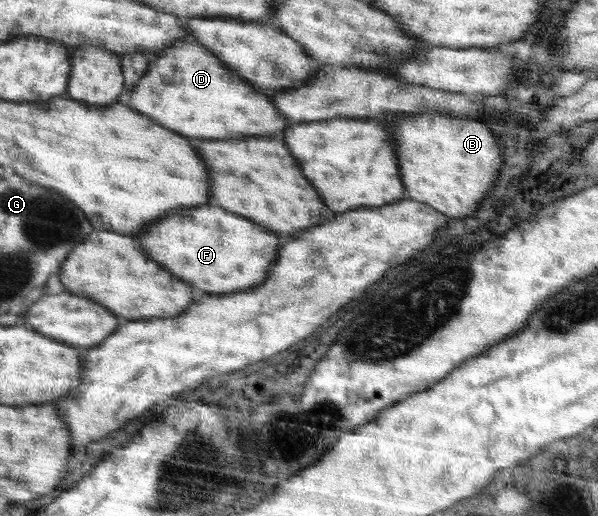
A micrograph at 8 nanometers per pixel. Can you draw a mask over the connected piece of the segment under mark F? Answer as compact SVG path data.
M197 207L189 211L179 211L177 215L173 213L161 219L159 223L147 227L145 233L133 238L141 242L143 252L149 258L159 262L159 266L169 270L189 286L193 286L200 294L239 293L259 286L259 283L267 279L271 267L277 263L277 251L280 247L279 239L274 232L258 223L253 223L250 219L243 219L219 207Z

